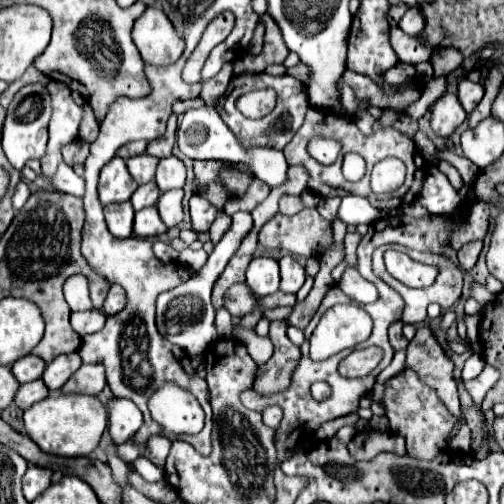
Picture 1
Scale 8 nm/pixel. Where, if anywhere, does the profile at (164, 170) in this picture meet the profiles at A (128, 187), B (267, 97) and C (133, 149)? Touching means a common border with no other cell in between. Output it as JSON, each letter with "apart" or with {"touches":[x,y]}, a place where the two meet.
{"A":"apart","B":"apart","C":"apart"}

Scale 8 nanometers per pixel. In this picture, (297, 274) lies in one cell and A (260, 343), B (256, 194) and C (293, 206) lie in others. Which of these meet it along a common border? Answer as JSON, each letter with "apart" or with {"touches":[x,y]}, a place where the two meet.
{"A":"apart","B":"apart","C":"apart"}

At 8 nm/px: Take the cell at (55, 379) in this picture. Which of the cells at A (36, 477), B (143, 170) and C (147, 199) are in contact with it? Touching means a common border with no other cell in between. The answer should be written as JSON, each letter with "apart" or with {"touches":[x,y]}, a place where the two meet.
{"A":"apart","B":"apart","C":"apart"}

